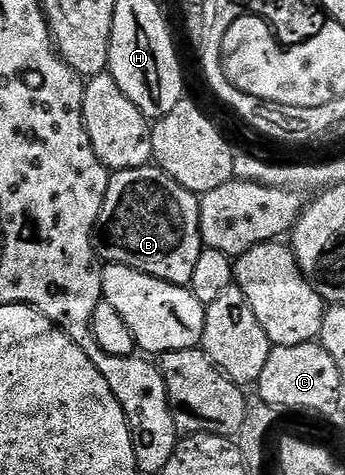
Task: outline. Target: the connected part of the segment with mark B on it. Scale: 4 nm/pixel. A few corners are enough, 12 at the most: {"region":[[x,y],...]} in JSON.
{"region":[[155,165],[113,171],[92,248],[188,287],[200,199]]}

